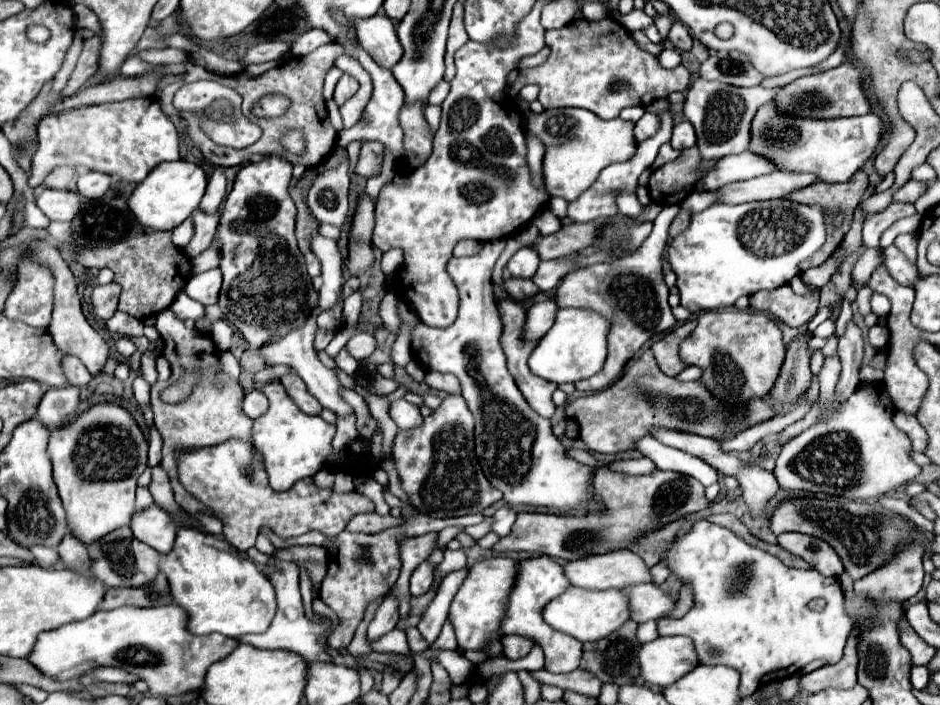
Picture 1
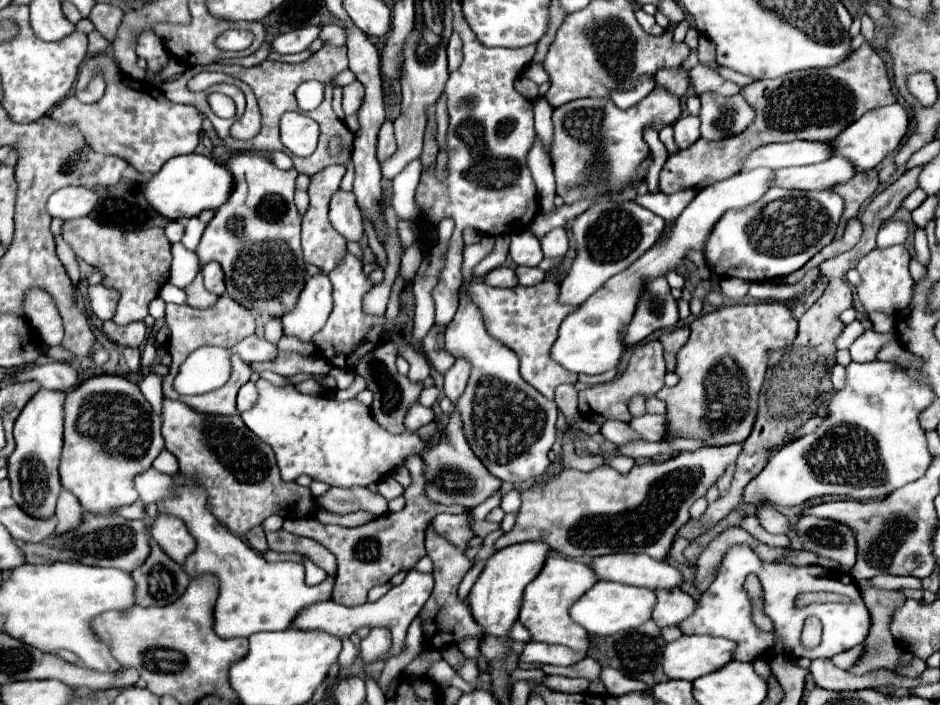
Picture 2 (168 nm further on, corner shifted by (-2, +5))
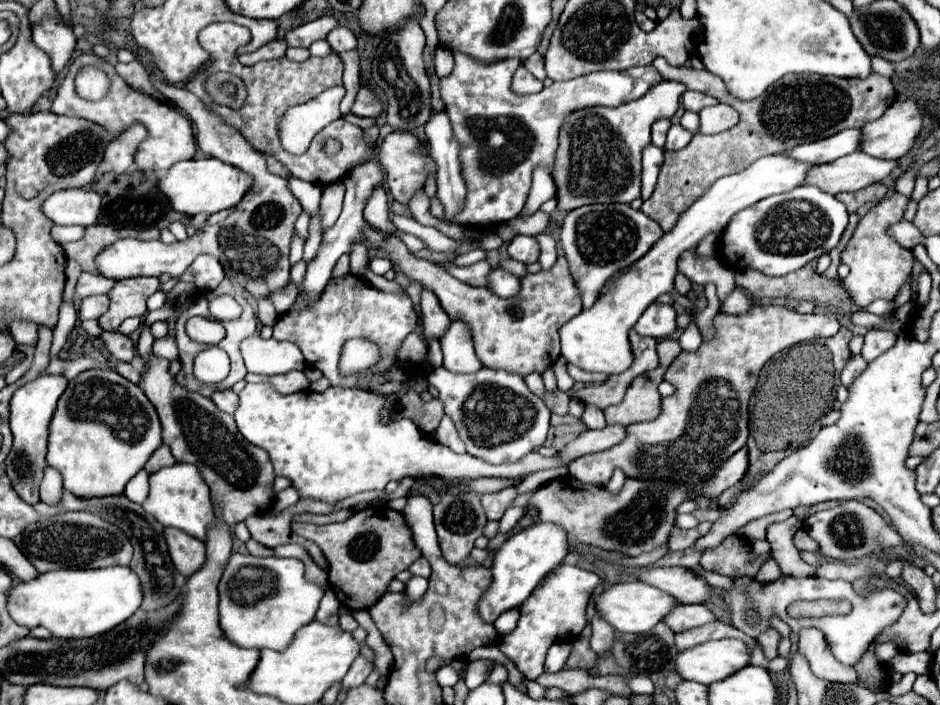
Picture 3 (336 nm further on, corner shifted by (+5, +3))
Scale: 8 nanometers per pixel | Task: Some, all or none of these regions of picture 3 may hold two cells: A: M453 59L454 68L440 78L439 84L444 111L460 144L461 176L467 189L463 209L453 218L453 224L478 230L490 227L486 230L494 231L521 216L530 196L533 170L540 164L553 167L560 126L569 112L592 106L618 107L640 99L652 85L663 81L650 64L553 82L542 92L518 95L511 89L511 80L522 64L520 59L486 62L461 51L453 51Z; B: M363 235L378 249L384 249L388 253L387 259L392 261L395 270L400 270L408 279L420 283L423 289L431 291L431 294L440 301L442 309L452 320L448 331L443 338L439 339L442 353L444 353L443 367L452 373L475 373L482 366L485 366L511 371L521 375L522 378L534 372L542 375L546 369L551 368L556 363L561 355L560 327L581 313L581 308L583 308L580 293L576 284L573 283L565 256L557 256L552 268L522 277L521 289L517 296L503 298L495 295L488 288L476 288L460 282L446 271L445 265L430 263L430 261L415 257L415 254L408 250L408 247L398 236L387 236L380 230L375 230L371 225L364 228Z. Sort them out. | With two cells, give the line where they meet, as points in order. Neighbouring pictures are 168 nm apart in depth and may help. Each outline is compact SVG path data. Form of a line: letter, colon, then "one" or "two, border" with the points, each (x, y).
A: one
B: two, border (452, 320), (462, 320), (466, 324), (471, 334), (474, 352), (483, 365)

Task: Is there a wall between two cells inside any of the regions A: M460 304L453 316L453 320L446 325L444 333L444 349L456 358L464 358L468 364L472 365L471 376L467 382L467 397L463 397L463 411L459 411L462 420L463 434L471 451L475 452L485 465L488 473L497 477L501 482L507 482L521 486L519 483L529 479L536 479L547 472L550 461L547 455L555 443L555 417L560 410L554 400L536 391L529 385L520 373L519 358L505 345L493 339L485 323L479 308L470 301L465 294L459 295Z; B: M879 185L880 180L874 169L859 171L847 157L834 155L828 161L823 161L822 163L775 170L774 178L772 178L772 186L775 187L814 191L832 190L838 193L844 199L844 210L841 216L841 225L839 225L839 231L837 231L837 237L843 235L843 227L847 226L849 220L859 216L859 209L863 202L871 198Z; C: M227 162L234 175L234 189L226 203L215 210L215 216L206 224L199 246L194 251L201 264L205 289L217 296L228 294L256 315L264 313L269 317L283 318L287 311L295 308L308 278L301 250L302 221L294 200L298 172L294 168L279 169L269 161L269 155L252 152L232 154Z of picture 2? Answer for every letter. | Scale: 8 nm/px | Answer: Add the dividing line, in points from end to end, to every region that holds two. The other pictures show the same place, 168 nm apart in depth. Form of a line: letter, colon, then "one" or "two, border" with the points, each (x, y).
A: one
B: two, border (859, 171), (847, 182), (837, 184), (832, 189)
C: two, border (201, 265), (212, 260), (222, 268), (225, 292)

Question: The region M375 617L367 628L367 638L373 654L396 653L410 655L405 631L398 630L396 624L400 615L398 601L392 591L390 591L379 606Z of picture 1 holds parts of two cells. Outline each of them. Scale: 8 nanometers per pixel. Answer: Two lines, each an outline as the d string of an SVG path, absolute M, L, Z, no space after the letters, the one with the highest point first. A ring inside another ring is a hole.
M392 591L385 596L374 616L367 628L369 641L377 641L379 637L387 635L389 631L395 629L399 621L398 601Z
M396 627L394 630L389 631L387 635L379 637L377 641L369 641L368 643L375 655L377 652L379 652L378 655L383 653L396 653L399 655L411 654L405 631L398 630Z

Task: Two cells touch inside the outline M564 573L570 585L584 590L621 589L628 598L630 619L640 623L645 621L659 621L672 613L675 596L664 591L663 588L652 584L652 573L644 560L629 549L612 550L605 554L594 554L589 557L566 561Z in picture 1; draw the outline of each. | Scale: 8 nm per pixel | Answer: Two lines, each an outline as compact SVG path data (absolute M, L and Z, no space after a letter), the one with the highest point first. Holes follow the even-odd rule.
M629 549L612 550L605 554L594 554L589 557L566 561L564 573L570 585L584 590L622 589L626 586L652 583L652 573L644 560Z
M652 583L626 586L621 592L628 598L630 619L640 623L659 621L672 613L675 596Z

